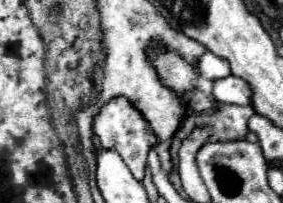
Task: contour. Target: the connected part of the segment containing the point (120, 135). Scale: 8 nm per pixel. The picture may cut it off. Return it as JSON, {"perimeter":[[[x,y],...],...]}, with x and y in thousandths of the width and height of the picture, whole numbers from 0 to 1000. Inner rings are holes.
{"perimeter":[[[396,478],[360,517],[346,567],[332,576],[332,665],[346,675],[353,714],[375,734],[410,734],[466,862],[502,882],[516,823],[516,764],[544,724],[544,665],[523,645],[523,606],[509,596],[502,557],[445,488],[445,478]]]}

